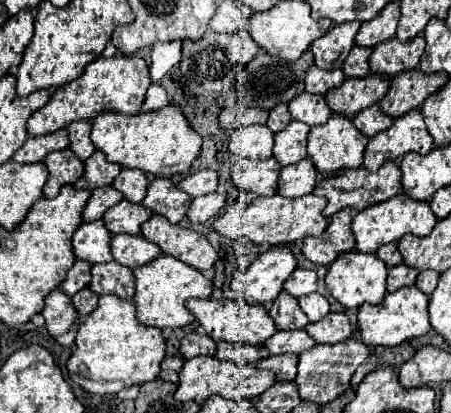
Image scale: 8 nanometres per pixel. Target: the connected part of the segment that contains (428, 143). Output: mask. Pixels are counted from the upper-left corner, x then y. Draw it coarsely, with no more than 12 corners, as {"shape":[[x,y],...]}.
{"shape":[[410,110],[370,138],[364,166],[406,152],[428,154],[434,142],[422,112]]}

